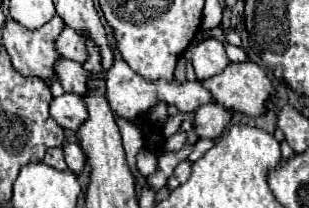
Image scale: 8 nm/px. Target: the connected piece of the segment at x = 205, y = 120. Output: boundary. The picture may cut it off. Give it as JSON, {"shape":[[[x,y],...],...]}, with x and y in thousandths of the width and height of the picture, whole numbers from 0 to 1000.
{"shape":[[[676,490],[638,519],[625,615],[638,625],[644,663],[702,673],[728,635],[728,615],[748,596],[748,567],[754,567],[754,538],[735,529],[722,500]]]}

